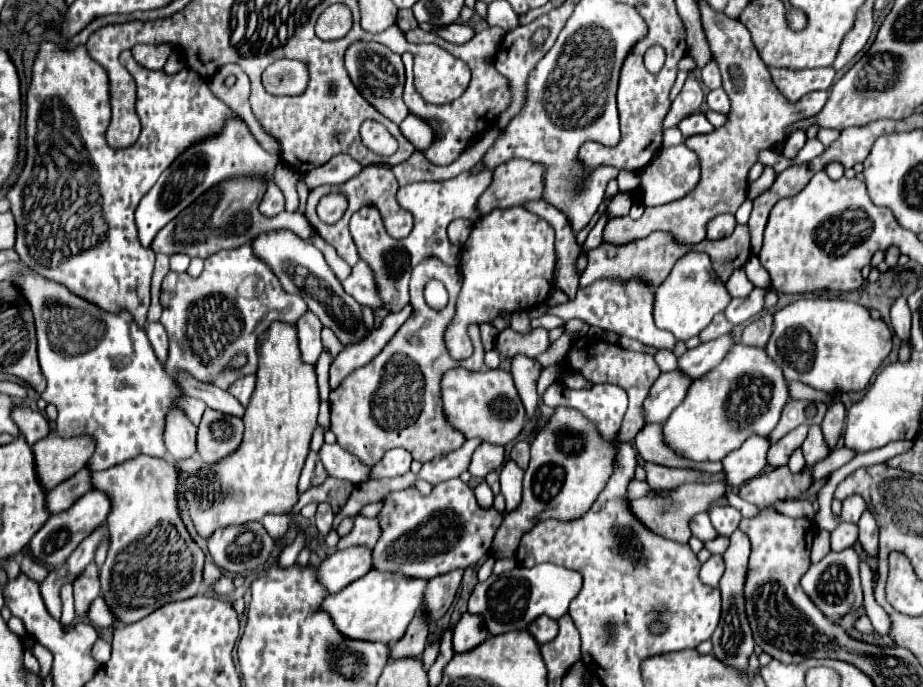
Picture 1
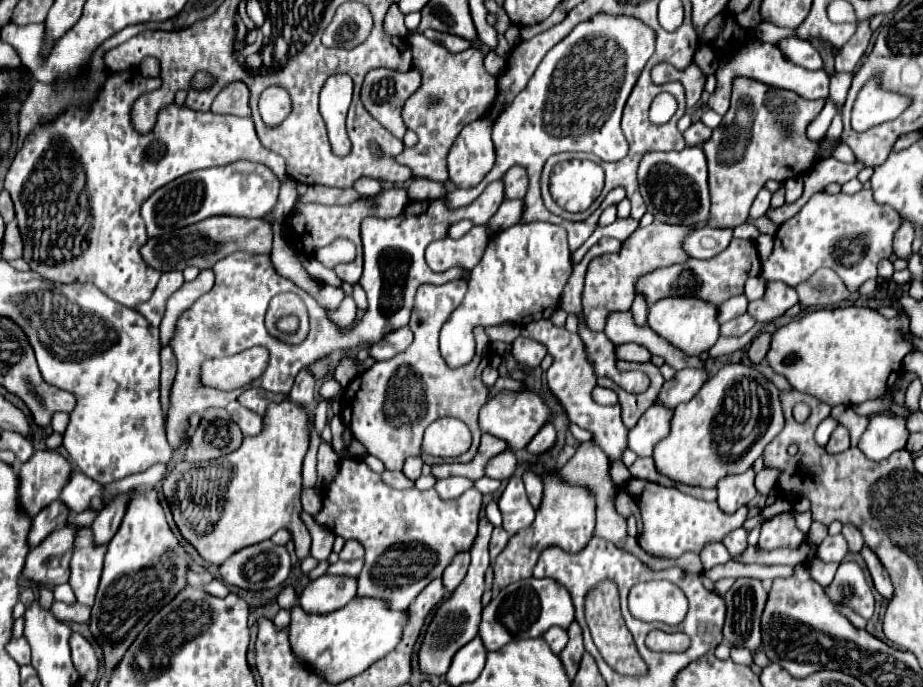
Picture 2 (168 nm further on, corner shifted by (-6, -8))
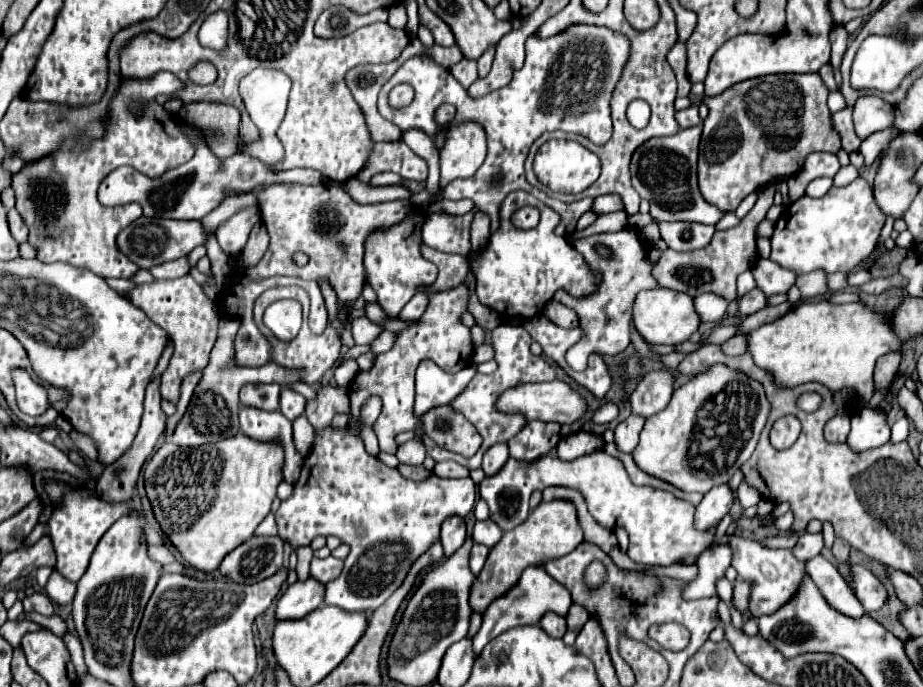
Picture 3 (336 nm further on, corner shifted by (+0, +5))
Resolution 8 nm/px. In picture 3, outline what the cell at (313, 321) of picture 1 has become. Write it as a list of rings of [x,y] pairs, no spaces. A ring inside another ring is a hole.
[[[283,387],[281,389],[281,413],[289,421],[293,421],[293,419],[297,419],[303,413],[303,409],[305,409],[305,397]]]

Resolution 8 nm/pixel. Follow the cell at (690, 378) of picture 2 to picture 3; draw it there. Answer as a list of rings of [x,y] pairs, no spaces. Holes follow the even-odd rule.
[[[667,371],[647,373],[639,383],[639,389],[635,389],[629,397],[631,413],[647,419],[665,409],[673,393],[673,381],[675,379]]]

